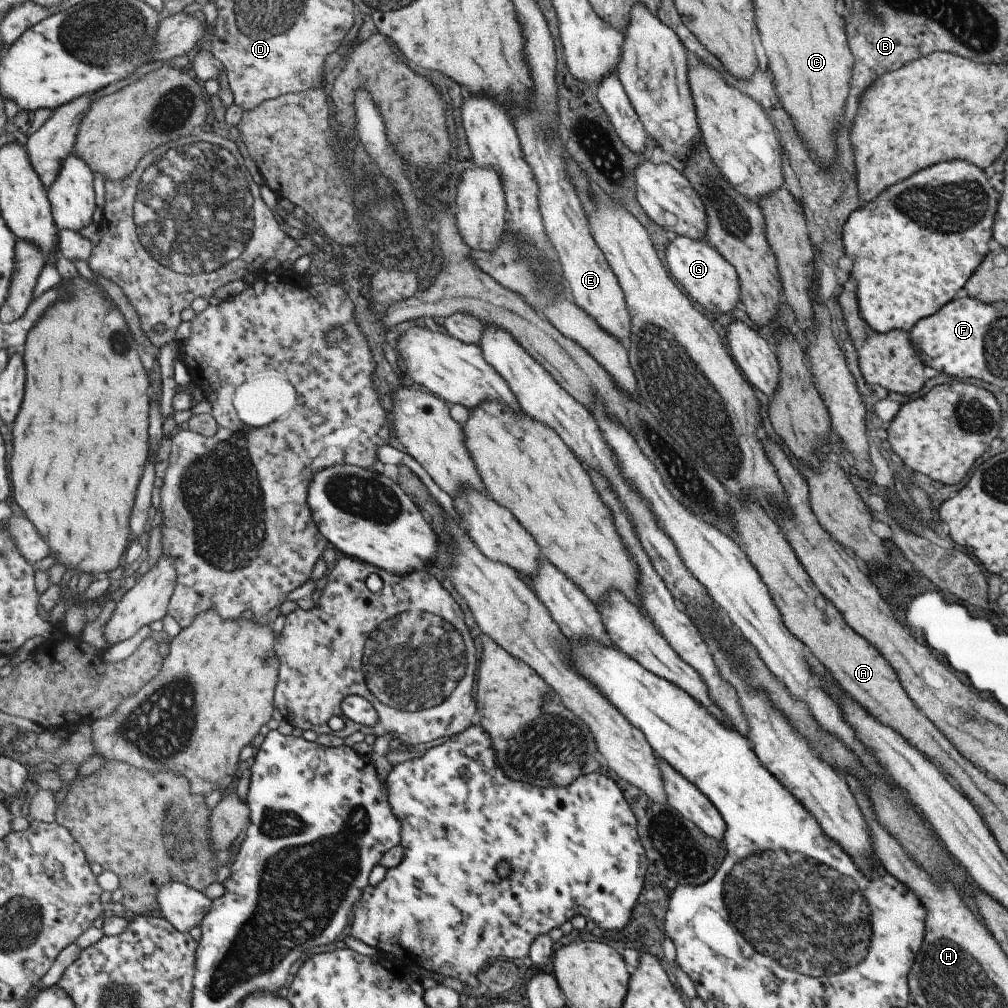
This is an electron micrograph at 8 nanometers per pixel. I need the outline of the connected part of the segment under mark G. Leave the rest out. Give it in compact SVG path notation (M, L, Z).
M677 235L666 246L664 262L668 274L689 294L689 298L716 317L731 312L735 304L740 302L739 281L735 269L707 242Z

